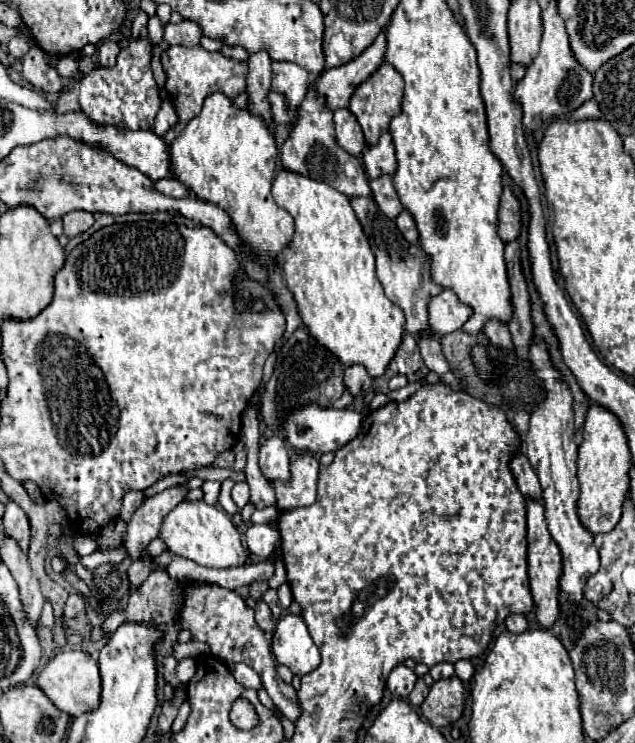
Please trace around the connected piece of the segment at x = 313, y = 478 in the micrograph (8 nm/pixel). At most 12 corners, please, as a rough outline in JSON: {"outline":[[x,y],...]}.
{"outline":[[300,454],[290,482],[274,482],[278,508],[310,506],[318,494],[318,460]]}

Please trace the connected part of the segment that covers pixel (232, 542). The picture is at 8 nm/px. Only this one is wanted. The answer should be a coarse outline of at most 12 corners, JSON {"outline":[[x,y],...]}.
{"outline":[[182,500],[164,518],[170,552],[242,566],[240,532],[220,508]]}

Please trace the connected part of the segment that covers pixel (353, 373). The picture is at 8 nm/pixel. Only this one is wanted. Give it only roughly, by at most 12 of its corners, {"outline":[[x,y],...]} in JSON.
{"outline":[[362,364],[348,366],[344,382],[354,396],[372,388]]}

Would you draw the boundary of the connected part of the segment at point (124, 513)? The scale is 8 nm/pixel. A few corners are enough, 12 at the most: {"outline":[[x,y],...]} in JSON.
{"outline":[[130,490],[122,498],[120,518],[128,522],[144,494]]}

